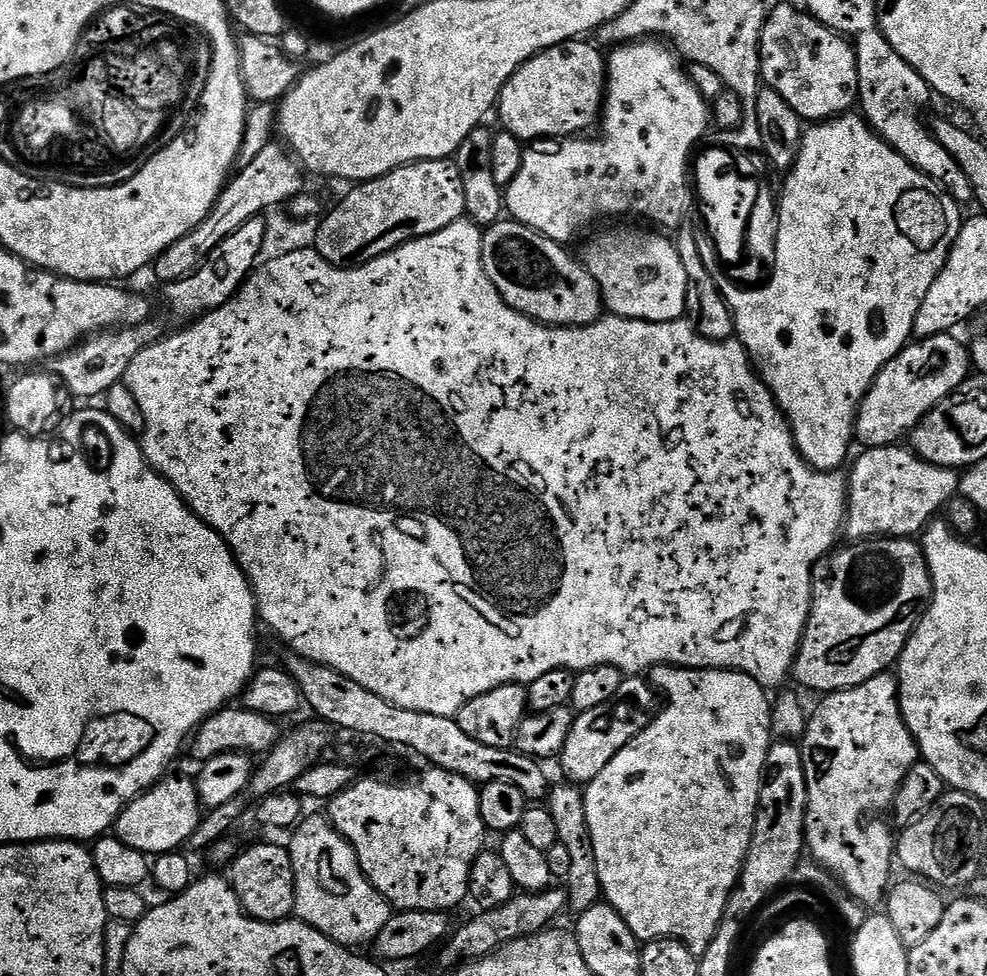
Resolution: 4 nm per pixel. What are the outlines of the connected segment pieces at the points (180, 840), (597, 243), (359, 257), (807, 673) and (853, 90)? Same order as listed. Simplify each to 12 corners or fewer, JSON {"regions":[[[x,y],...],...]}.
{"regions":[[[165,775],[130,801],[114,834],[175,852],[200,824],[195,779]],[[616,228],[582,263],[605,309],[674,322],[686,266],[656,230]],[[452,158],[357,183],[316,252],[355,268],[465,215]],[[915,539],[812,569],[794,680],[850,690],[899,661],[932,602]],[[780,4],[762,26],[760,78],[804,122],[851,113],[856,49]]]}

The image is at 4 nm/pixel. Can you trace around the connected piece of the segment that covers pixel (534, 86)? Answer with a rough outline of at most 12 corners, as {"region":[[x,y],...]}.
{"region":[[567,40],[500,91],[503,131],[572,138],[599,121],[606,56]]}

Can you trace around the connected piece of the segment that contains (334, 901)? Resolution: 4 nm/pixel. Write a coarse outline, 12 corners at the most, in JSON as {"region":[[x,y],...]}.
{"region":[[323,815],[300,821],[295,915],[344,947],[380,936],[392,904]]}

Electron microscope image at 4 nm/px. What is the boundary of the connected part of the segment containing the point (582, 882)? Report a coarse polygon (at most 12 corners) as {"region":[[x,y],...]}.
{"region":[[553,783],[546,806],[570,854],[568,908],[601,903],[584,788]]}

